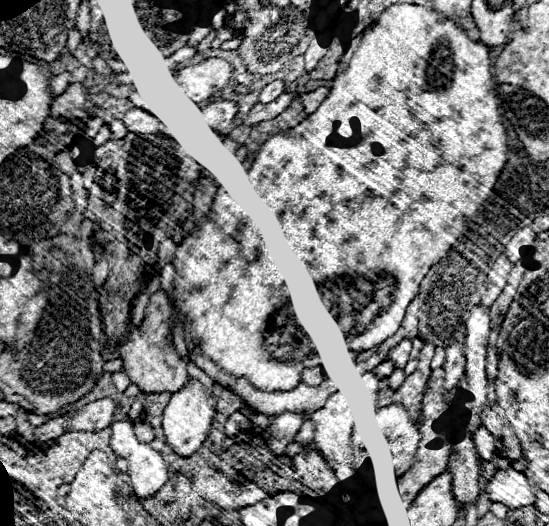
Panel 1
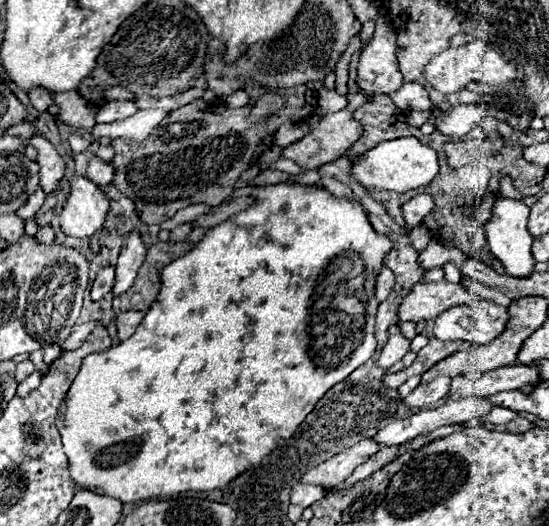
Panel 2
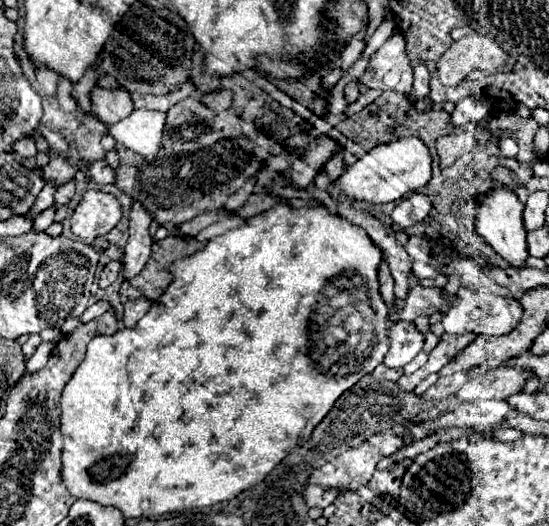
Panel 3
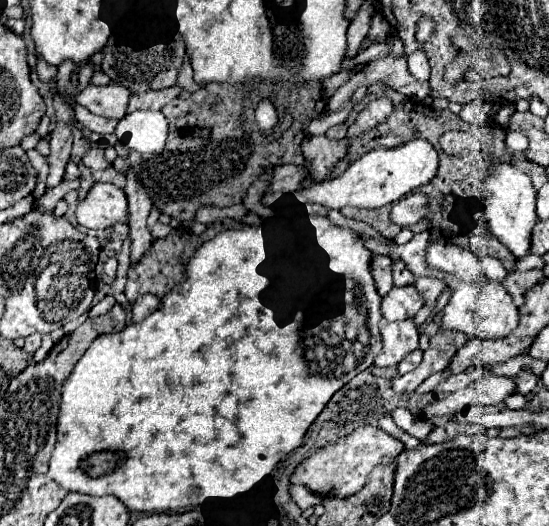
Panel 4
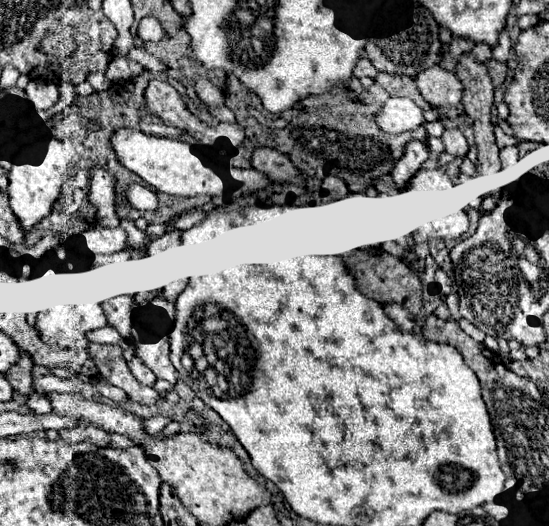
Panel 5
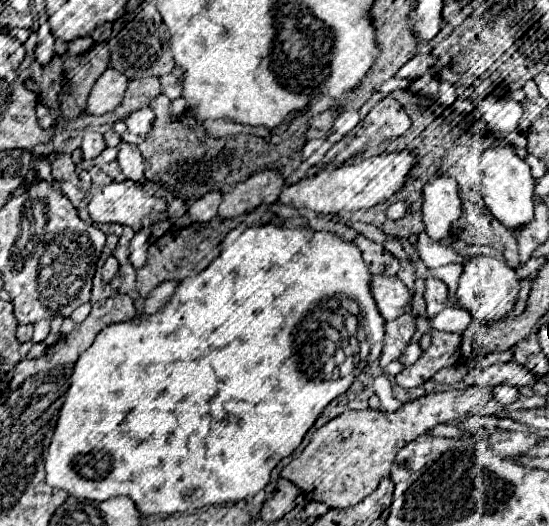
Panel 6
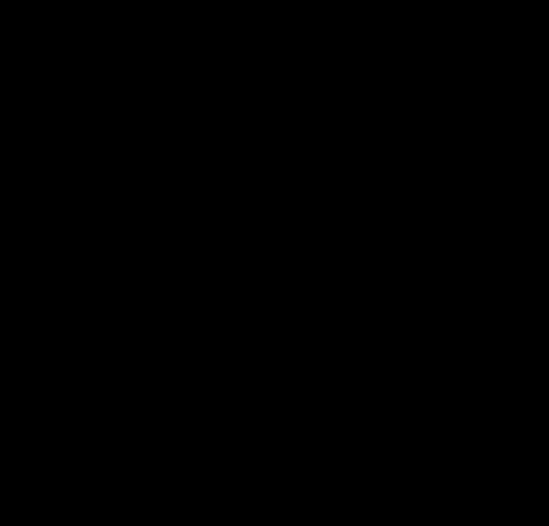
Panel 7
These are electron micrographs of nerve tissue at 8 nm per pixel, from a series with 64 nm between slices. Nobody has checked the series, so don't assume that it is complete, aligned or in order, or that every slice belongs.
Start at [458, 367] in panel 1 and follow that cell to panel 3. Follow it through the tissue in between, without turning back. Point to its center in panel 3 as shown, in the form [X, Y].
[445, 388]

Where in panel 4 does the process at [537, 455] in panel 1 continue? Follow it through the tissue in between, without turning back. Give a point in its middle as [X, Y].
[481, 504]

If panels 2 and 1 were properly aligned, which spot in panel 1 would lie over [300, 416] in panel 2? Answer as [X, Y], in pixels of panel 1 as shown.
[443, 246]

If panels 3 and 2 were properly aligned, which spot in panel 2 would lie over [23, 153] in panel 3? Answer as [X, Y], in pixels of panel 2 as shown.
[16, 145]

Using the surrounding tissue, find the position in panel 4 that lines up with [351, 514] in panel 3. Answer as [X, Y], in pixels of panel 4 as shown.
[342, 514]

